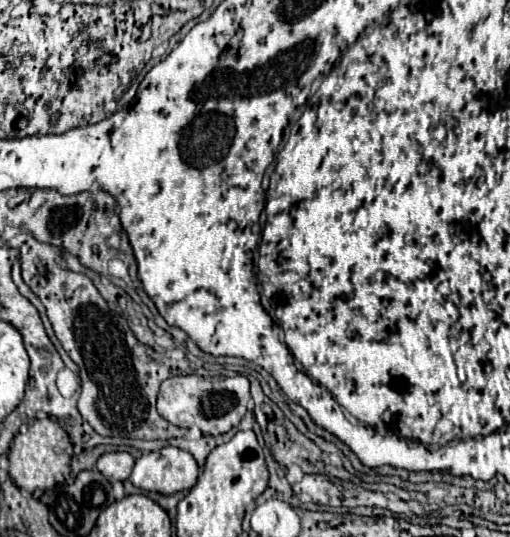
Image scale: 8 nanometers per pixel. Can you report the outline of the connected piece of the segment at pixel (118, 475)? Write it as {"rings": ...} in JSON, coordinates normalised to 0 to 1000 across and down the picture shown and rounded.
{"rings":[[[208,842],[192,853],[188,872],[200,879],[200,886],[208,886],[216,898],[243,898],[259,872],[263,872],[263,853],[251,842]]]}

